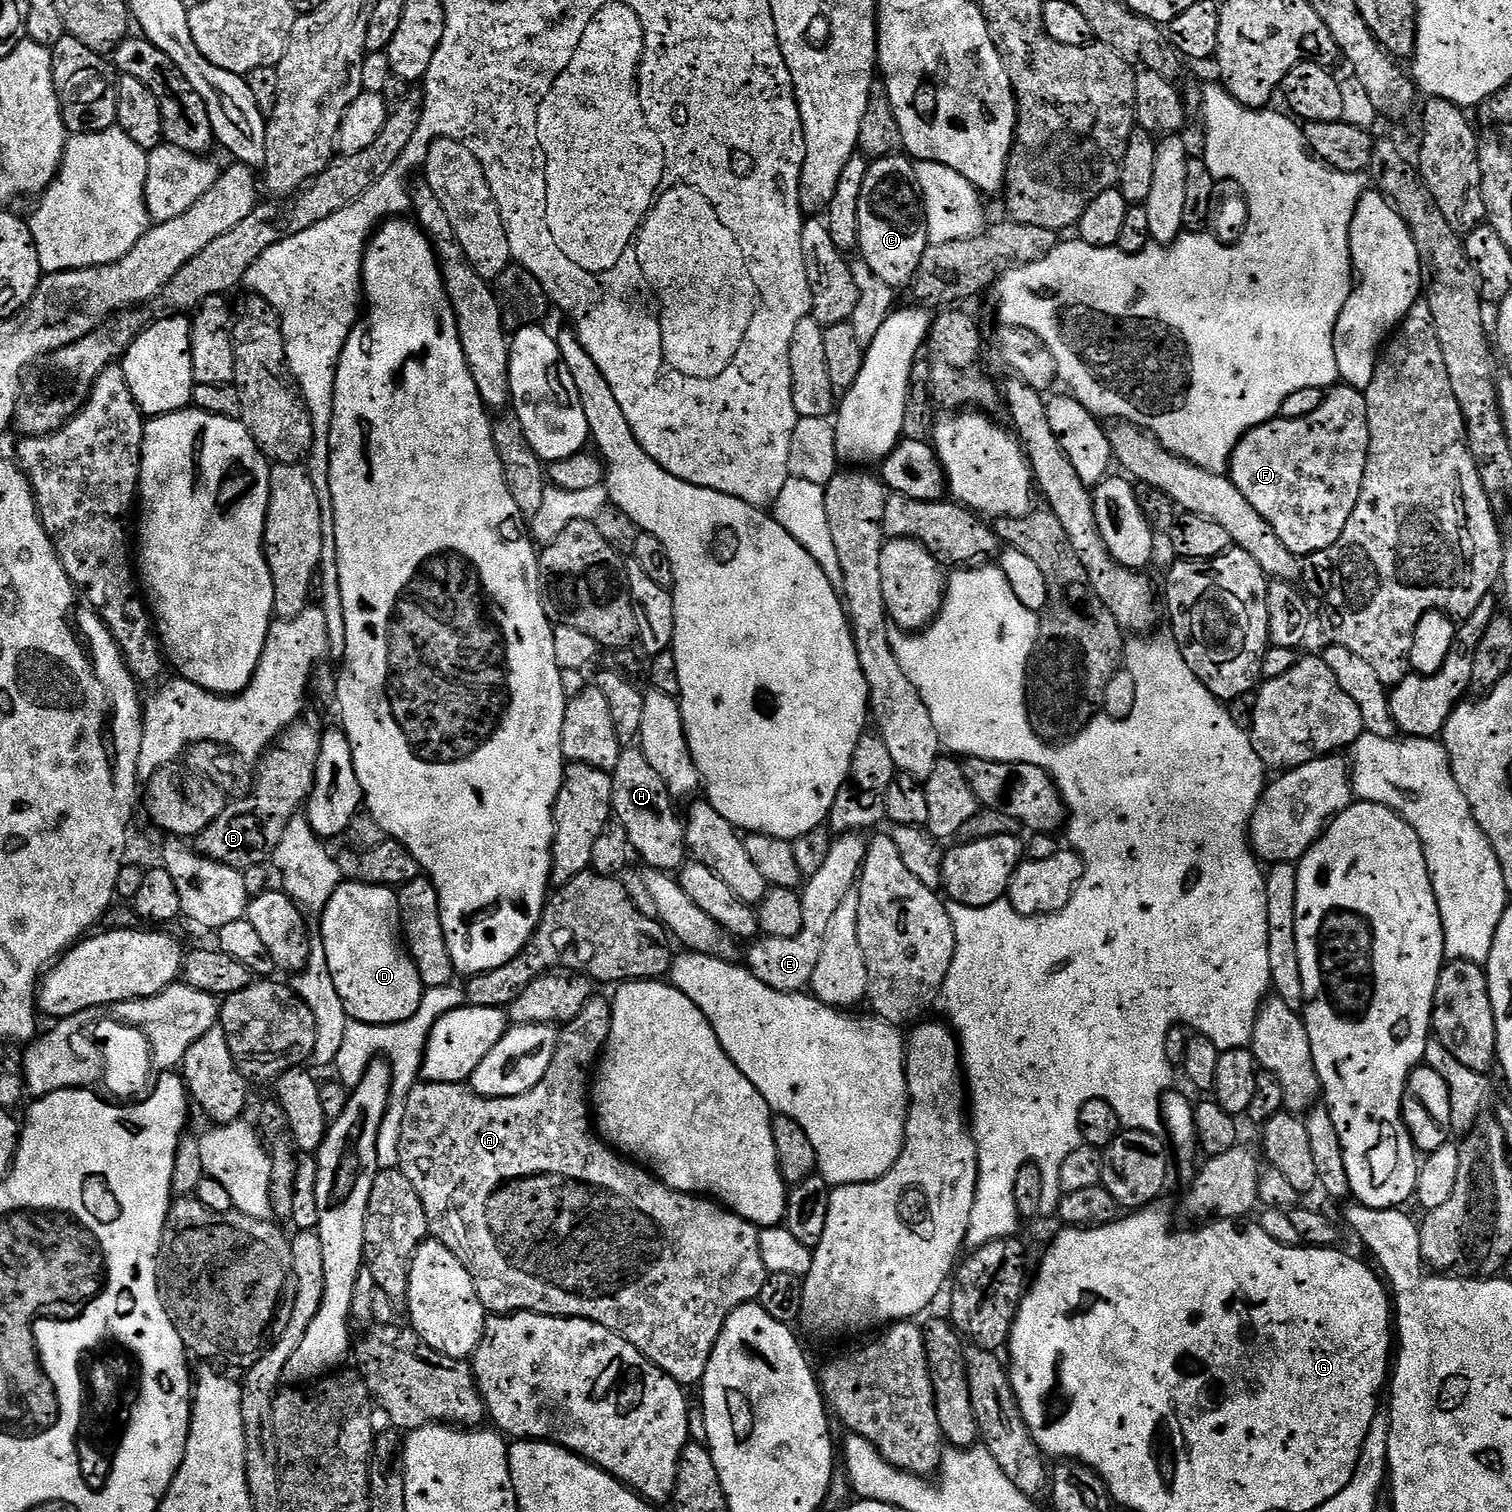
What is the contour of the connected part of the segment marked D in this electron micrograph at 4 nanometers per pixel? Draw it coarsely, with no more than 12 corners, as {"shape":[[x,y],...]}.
{"shape":[[342,882],[318,918],[358,1023],[410,1019],[425,986],[396,892]]}

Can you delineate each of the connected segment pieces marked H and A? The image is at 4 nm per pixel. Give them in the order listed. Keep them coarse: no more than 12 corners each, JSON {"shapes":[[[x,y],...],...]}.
{"shapes":[[[642,748],[610,775],[615,823],[641,865],[679,873],[685,821]],[[593,994],[526,1094],[417,1082],[399,1169],[489,1313],[699,1385],[760,1229],[598,1135]]]}

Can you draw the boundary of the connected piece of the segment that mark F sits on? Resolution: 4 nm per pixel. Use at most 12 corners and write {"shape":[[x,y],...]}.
{"shape":[[1364,393],[1267,420],[1230,479],[1303,558],[1328,552],[1358,506]]}

